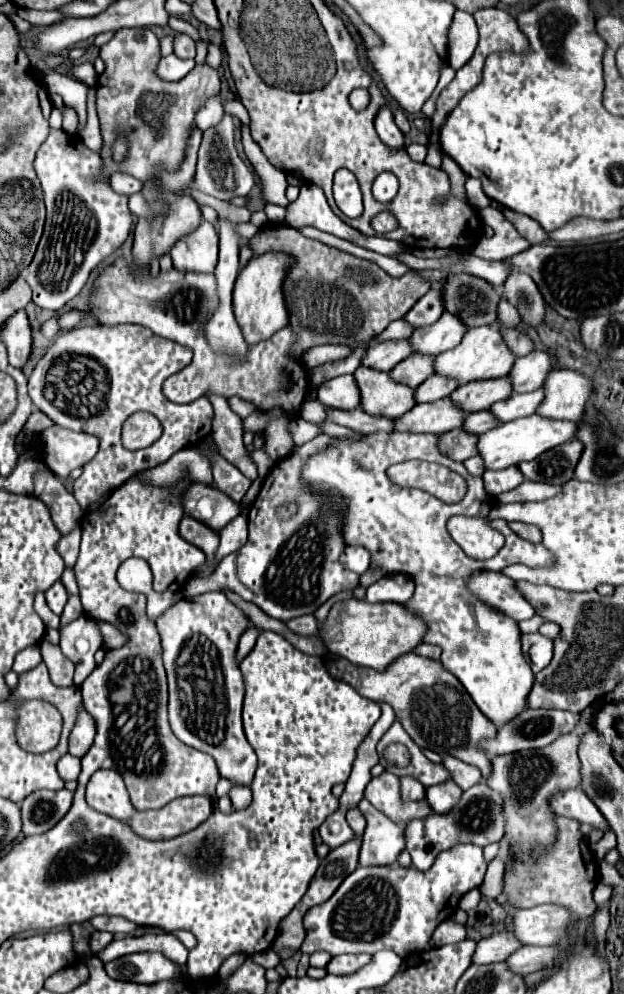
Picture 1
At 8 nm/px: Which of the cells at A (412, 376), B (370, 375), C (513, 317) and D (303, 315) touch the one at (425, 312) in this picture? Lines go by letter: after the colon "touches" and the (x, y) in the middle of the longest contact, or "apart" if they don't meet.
A: apart
B: apart
C: apart
D: touches (418, 300)

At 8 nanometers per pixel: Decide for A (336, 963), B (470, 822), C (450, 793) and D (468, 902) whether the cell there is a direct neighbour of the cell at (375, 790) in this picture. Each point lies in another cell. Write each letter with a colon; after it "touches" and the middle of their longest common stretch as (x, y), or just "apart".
A: apart
B: touches (418, 818)
C: touches (429, 804)
D: apart

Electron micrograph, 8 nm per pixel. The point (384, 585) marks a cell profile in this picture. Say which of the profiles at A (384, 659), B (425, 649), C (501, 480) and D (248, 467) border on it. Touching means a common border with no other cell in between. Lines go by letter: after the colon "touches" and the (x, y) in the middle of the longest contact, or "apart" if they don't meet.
A: touches (383, 601)
B: apart
C: apart
D: apart

